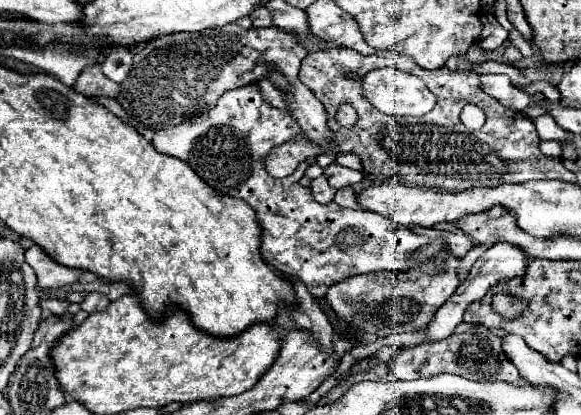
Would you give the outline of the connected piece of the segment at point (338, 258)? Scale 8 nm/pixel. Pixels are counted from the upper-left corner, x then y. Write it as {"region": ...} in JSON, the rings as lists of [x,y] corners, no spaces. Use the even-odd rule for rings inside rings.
{"region":[[[245,85],[227,91],[209,113],[157,131],[153,145],[159,153],[189,163],[215,191],[249,203],[263,227],[263,259],[279,273],[299,279],[315,299],[325,297],[333,283],[359,273],[395,271],[399,275],[427,263],[415,261],[409,255],[431,245],[435,239],[415,235],[403,225],[371,211],[343,209],[337,203],[319,205],[311,191],[297,183],[308,168],[306,161],[298,165],[289,179],[263,179],[265,155],[299,131],[297,121],[287,111],[263,101],[257,85]]]}

